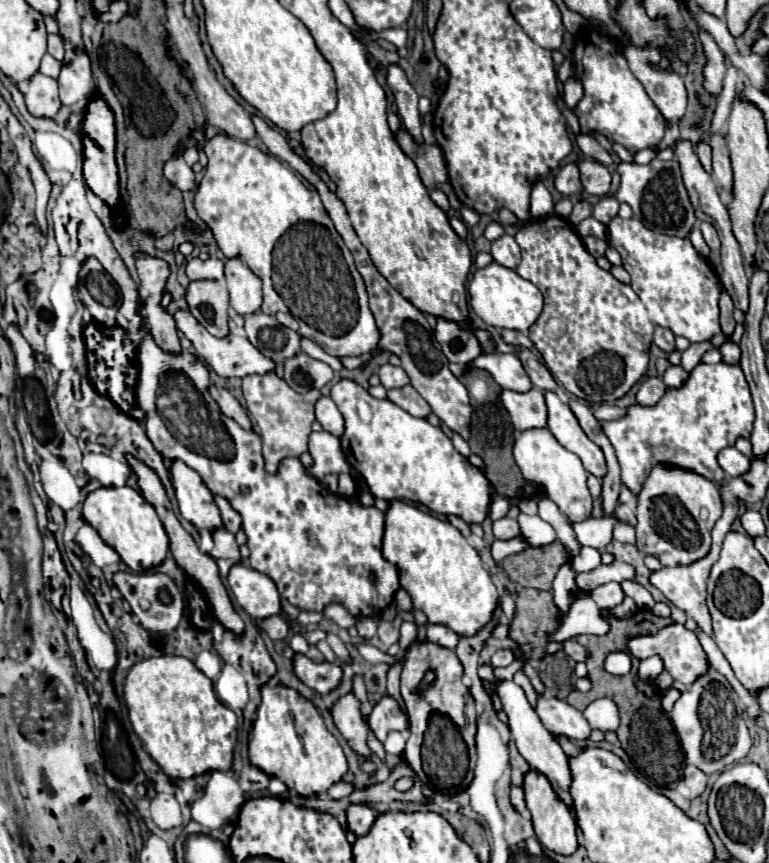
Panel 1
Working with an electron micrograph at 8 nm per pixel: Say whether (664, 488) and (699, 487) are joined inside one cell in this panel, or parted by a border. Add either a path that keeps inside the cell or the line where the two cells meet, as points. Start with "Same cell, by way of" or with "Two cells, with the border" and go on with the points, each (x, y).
Same cell, by way of (683, 491)

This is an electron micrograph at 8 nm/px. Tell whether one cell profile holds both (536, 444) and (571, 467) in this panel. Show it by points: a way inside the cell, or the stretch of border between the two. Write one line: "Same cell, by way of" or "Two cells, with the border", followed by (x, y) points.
Same cell, by way of (554, 456)

